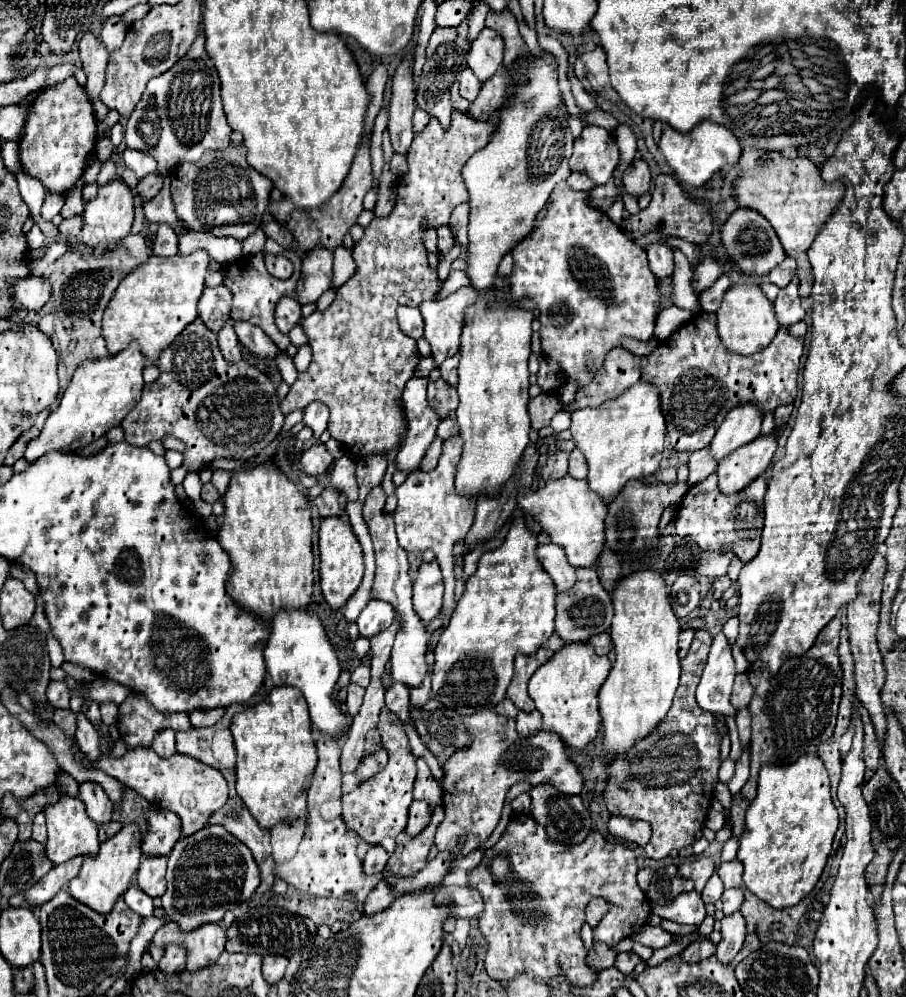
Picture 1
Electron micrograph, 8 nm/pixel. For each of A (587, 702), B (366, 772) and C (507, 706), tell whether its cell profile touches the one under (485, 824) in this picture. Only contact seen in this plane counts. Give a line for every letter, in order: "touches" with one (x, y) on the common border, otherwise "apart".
A: touches (558, 735)
B: apart
C: touches (502, 714)

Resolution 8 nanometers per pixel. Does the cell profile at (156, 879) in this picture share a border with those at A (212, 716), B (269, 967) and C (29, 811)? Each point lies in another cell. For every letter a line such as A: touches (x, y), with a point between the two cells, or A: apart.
A: apart
B: apart
C: apart

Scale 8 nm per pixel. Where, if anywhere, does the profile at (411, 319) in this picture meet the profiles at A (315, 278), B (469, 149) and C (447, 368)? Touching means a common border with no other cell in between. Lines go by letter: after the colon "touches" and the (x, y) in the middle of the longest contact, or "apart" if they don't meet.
A: apart
B: touches (398, 322)
C: apart

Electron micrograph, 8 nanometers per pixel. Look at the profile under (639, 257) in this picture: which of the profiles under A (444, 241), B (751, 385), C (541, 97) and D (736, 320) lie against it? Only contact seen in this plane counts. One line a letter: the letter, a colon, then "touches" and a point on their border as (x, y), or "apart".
A: apart
B: touches (599, 367)
C: touches (553, 189)
D: apart

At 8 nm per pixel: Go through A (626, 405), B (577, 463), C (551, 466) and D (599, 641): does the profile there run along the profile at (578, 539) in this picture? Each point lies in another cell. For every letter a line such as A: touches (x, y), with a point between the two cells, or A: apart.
A: touches (595, 492)
B: touches (575, 477)
C: touches (556, 478)
D: apart

